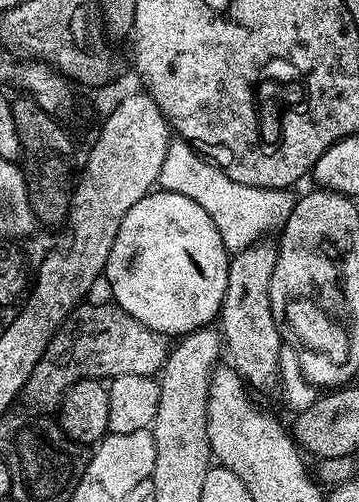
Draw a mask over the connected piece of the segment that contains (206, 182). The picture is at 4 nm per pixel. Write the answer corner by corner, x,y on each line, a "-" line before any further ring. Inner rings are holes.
181,140
171,141
168,156
164,156
164,164
160,167
158,186
180,196
188,196
188,200
196,200
196,204
212,216
212,224
216,224
220,240
224,240
231,252
263,241
269,230
277,231
288,220
296,201
295,191
290,188
269,190
232,180
232,176
225,174
209,158
203,158
190,143

